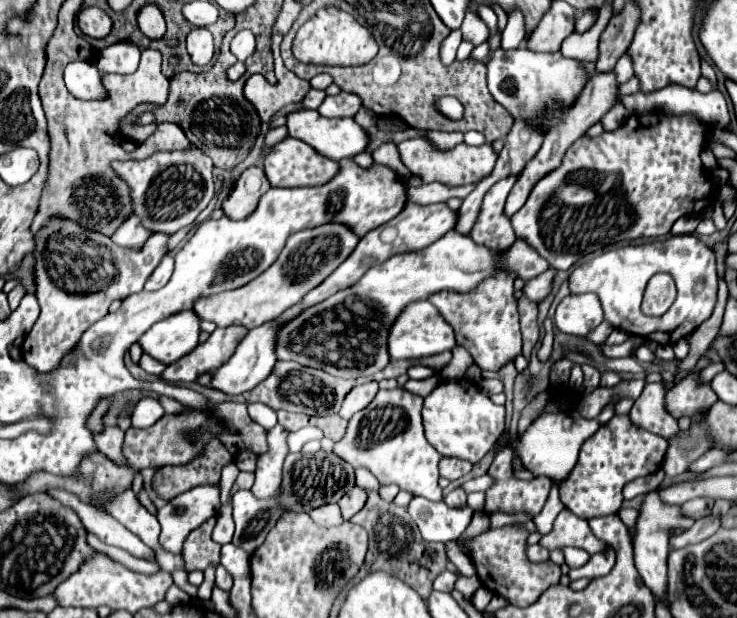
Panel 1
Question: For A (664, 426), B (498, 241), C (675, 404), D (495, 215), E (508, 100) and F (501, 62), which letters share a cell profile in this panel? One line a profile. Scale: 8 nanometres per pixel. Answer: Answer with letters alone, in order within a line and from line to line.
A
B D
C
E F

